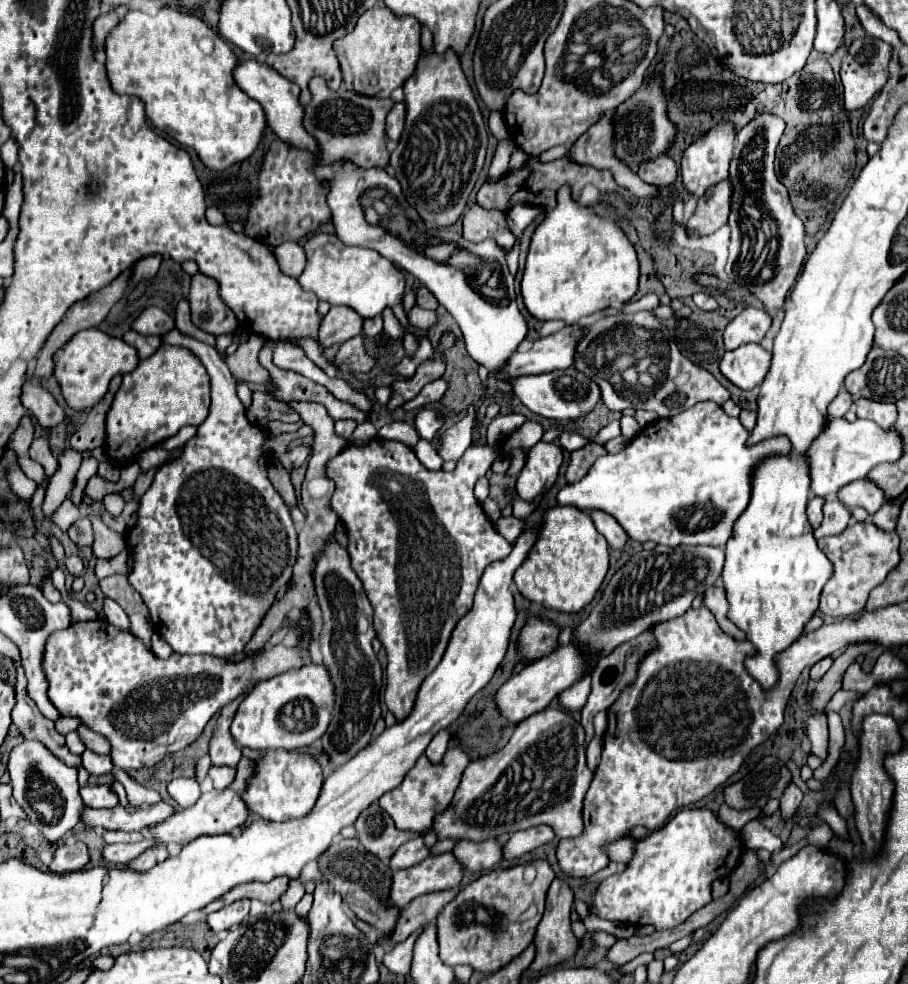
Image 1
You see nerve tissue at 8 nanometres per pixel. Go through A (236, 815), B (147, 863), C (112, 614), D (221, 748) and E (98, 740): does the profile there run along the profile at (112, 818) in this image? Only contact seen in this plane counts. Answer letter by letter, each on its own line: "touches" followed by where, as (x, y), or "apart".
A: touches (161, 821)
B: apart
C: apart
D: apart
E: apart

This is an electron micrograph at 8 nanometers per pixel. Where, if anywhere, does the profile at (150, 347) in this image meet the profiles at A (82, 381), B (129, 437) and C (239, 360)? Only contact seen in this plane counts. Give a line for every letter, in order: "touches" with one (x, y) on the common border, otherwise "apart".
A: touches (132, 346)
B: touches (152, 353)
C: apart

